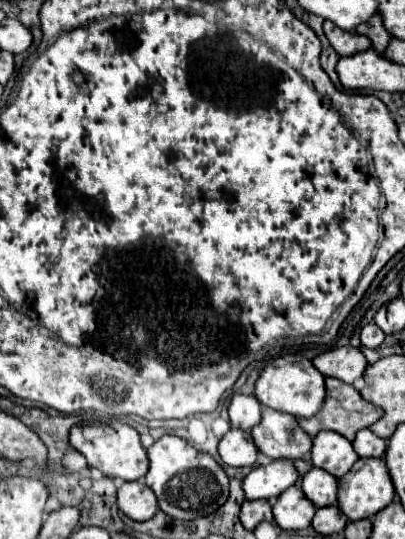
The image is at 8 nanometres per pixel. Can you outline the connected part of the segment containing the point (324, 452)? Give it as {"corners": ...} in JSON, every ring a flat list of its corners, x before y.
{"corners":[[318,433,312,445,312,463,314,467,320,467,334,477,346,475,352,465,356,463,358,455,352,447,352,443,346,437,340,437,340,433]]}

